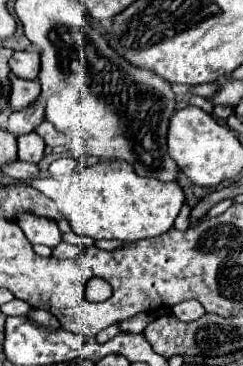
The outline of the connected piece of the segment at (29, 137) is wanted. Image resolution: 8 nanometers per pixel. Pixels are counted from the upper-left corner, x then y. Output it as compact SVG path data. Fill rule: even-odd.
M27 133L17 137L17 157L21 161L39 163L43 159L43 149L45 149L45 141L37 133Z

